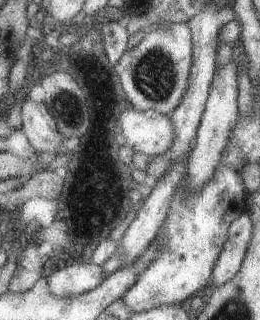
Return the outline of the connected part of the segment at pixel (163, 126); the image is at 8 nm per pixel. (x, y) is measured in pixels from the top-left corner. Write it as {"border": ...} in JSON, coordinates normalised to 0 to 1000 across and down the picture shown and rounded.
{"border":[[[477,344],[462,391],[477,453],[519,478],[554,478],[577,497],[631,488],[673,441],[658,372],[604,347]]]}

